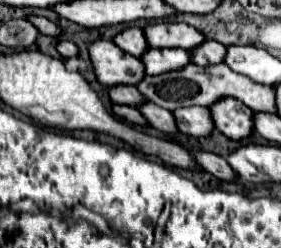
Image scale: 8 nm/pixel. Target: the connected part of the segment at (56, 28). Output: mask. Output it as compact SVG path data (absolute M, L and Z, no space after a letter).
M29 16L29 20L31 20L31 22L41 30L41 34L45 34L45 36L61 36L61 32L63 32L63 28L61 28L59 24L55 24L55 22L47 20L47 18Z

